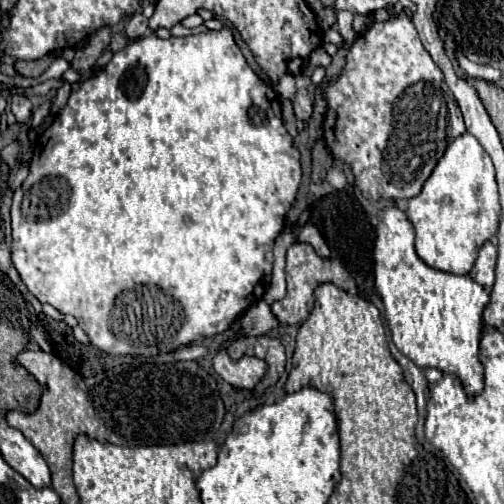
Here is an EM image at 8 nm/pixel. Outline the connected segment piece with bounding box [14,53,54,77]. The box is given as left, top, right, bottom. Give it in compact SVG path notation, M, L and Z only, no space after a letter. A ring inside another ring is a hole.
M48 53L36 61L16 61L14 65L16 65L16 71L24 77L40 77L50 67L52 61L54 61L54 57Z

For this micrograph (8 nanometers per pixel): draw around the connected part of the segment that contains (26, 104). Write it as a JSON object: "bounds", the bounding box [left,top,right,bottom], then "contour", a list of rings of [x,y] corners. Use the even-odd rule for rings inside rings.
{"bounds":[12,95,32,123],"contour":[[[12,95],[12,113],[16,115],[16,121],[20,123],[28,123],[30,121],[30,113],[32,113],[32,103],[28,97],[24,95]]]}

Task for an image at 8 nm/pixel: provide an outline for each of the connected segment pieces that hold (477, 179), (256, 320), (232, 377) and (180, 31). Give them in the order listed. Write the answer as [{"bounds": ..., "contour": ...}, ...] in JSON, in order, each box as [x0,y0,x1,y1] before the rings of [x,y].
[{"bounds":[408,133,500,275],"contour":[[[470,133],[460,135],[446,149],[422,191],[408,201],[408,221],[416,233],[418,257],[440,271],[468,275],[482,245],[498,231],[500,201],[492,159]]]},{"bounds":[240,301,278,336],"contour":[[[266,301],[254,303],[241,319],[240,336],[250,335],[259,336],[262,333],[268,333],[278,327],[278,319],[272,315],[270,305]]]},{"bounds":[214,351,266,389],"contour":[[[220,351],[214,357],[216,373],[230,385],[238,385],[242,389],[252,389],[266,375],[266,367],[266,361],[258,357],[242,357],[232,361],[226,351]]]},{"bounds":[170,23,208,37],"contour":[[[179,23],[170,30],[170,33],[172,36],[175,36],[175,37],[184,37],[184,36],[189,36],[190,34],[195,35],[202,32],[205,33],[206,31],[208,31],[208,29],[205,25],[201,25],[194,29],[189,29],[182,26]]]}]

